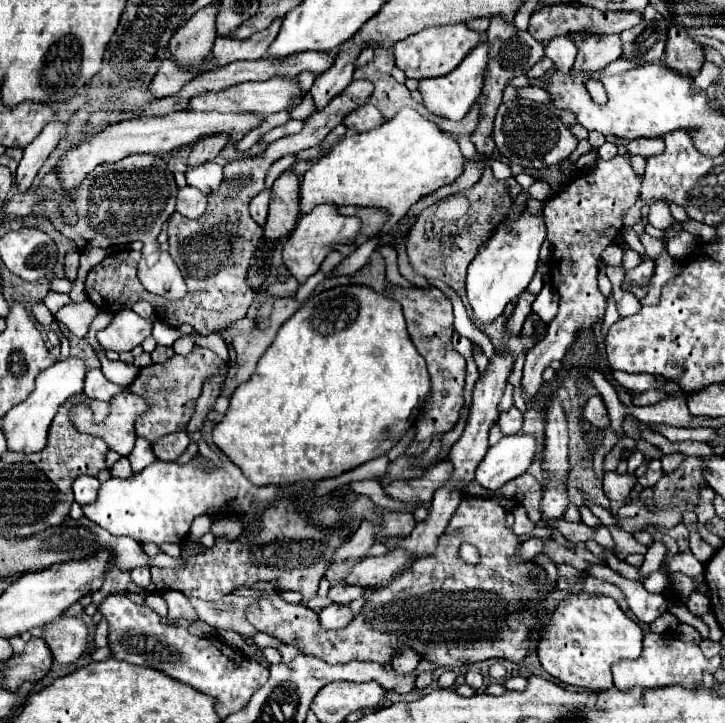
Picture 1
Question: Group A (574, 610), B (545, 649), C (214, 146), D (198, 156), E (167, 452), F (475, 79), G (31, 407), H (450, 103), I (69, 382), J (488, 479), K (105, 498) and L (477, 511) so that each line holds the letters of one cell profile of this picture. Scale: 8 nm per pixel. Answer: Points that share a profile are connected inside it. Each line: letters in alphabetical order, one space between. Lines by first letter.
A B
C D
E
F H
G I
J
K
L

